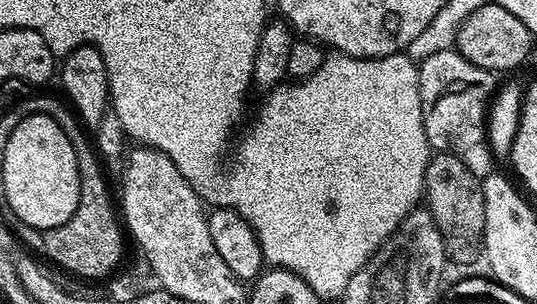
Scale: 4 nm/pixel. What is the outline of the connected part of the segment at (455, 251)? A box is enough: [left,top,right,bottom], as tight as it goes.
[424,152,485,265]

